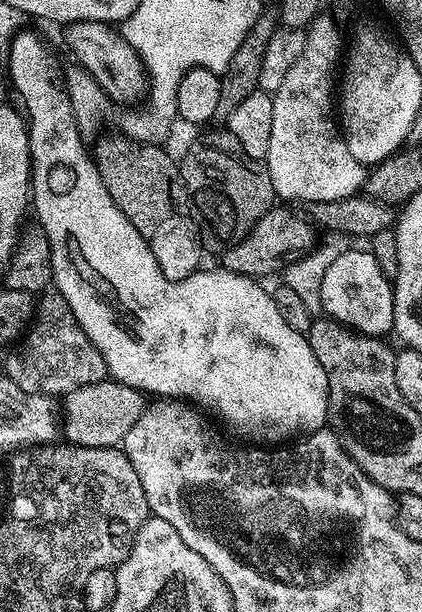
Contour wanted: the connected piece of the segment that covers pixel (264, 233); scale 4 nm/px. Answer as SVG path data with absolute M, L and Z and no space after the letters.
M273 207L268 213L261 215L261 219L257 219L255 226L239 242L222 250L222 268L228 269L231 273L263 279L270 269L282 270L291 261L295 261L307 253L313 243L311 240L312 222L302 216L299 218L297 214L290 213L287 209L290 208Z

